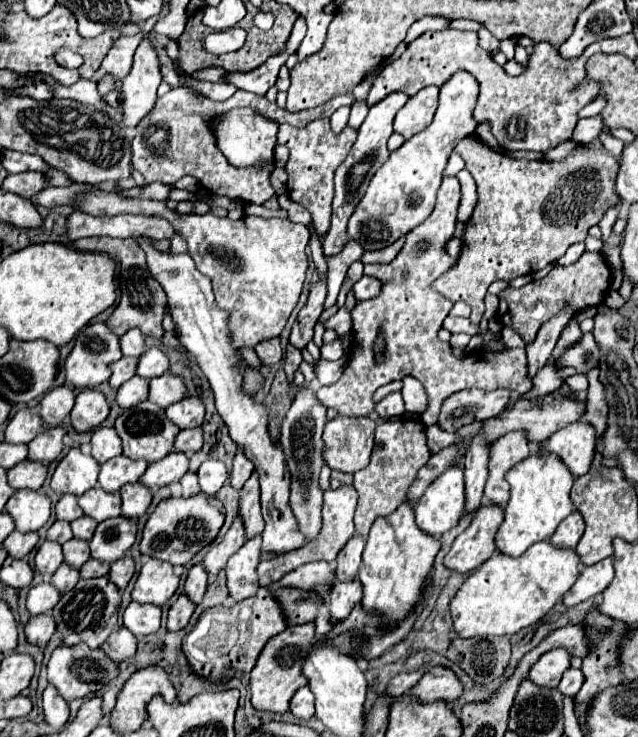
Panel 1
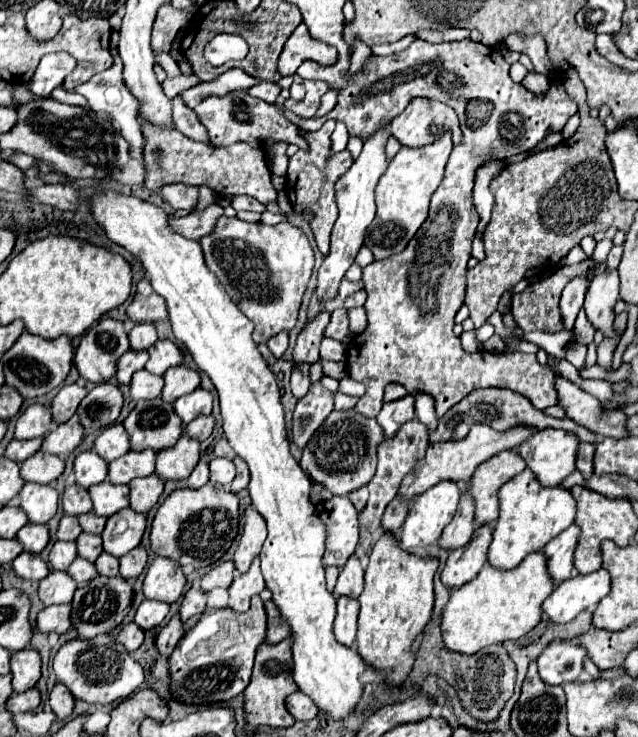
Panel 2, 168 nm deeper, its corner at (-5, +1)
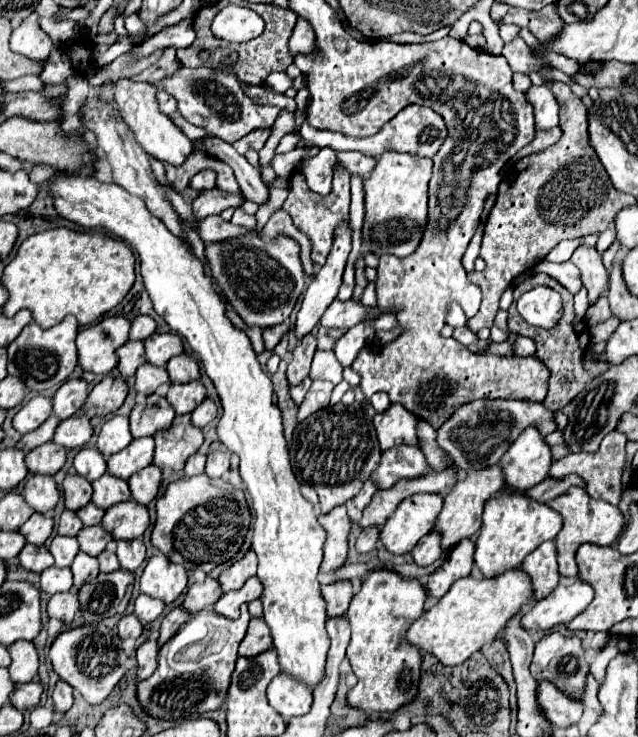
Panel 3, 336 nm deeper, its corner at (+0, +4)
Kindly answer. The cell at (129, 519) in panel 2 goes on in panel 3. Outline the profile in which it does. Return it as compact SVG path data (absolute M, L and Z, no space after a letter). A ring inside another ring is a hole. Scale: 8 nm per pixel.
M132 499L106 509L106 515L102 519L102 527L114 539L126 539L126 541L140 537L148 529L148 525L150 525L148 509Z

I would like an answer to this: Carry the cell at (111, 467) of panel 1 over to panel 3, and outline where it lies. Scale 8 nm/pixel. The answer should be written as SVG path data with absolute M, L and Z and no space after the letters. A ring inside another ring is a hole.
M142 437L134 439L126 449L114 453L108 457L108 473L128 479L136 471L148 467L154 457L154 439L152 437Z

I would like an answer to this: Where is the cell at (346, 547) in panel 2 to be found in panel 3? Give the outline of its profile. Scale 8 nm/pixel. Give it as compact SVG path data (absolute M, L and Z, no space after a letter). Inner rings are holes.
M334 507L328 515L318 515L318 523L326 531L324 543L324 561L320 565L322 573L336 571L346 563L348 553L348 533L350 533L350 519L346 515L346 507Z

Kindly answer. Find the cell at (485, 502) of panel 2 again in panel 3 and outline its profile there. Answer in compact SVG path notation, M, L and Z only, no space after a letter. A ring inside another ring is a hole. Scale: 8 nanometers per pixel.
M486 467L480 471L468 471L466 479L460 479L448 495L444 495L444 507L440 511L440 515L436 517L436 523L432 527L432 531L436 531L440 535L440 545L442 549L452 549L458 541L474 537L478 531L478 525L482 525L482 509L484 509L484 501L492 495L498 493L498 489L504 487L502 481L502 473L500 467Z

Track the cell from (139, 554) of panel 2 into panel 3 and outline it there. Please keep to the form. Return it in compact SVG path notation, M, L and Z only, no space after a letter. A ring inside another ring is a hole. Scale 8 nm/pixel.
M132 539L132 541L116 541L116 555L120 559L122 569L128 571L136 571L144 557L146 557L146 545L142 543L142 539Z

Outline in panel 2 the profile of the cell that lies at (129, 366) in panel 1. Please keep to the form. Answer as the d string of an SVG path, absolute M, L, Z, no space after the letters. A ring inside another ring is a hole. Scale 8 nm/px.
M135 350L125 352L117 362L117 380L119 380L119 384L129 384L133 372L141 370L145 366L147 358L149 358L147 352L135 352Z

